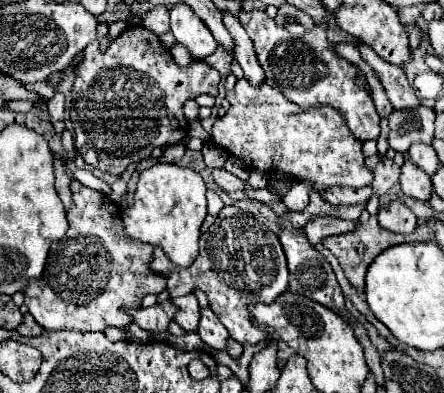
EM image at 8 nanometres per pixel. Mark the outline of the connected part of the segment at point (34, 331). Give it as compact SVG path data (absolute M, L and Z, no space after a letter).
M24 313L24 321L20 323L20 327L16 329L22 337L36 337L42 333L42 329L36 325L36 321L32 321L30 313Z

